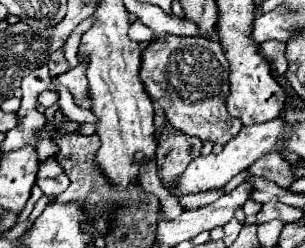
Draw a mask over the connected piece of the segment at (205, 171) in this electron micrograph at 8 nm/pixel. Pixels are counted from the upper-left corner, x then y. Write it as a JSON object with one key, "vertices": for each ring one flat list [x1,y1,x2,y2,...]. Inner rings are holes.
{"vertices":[[283,118,265,122,265,124,253,124,253,126,243,126,241,132,229,140,223,148,221,154,209,154,209,156,199,156,193,162,189,162,189,166,185,168,185,172,175,180,175,192,173,196,185,196,185,194,197,194,203,190,215,190,215,188,223,188,233,176,237,176,239,172,247,170,251,166,251,162,255,162,255,158,261,158,261,154,267,152,275,152,275,146,281,138,285,138,289,132,289,126,283,122]]}

